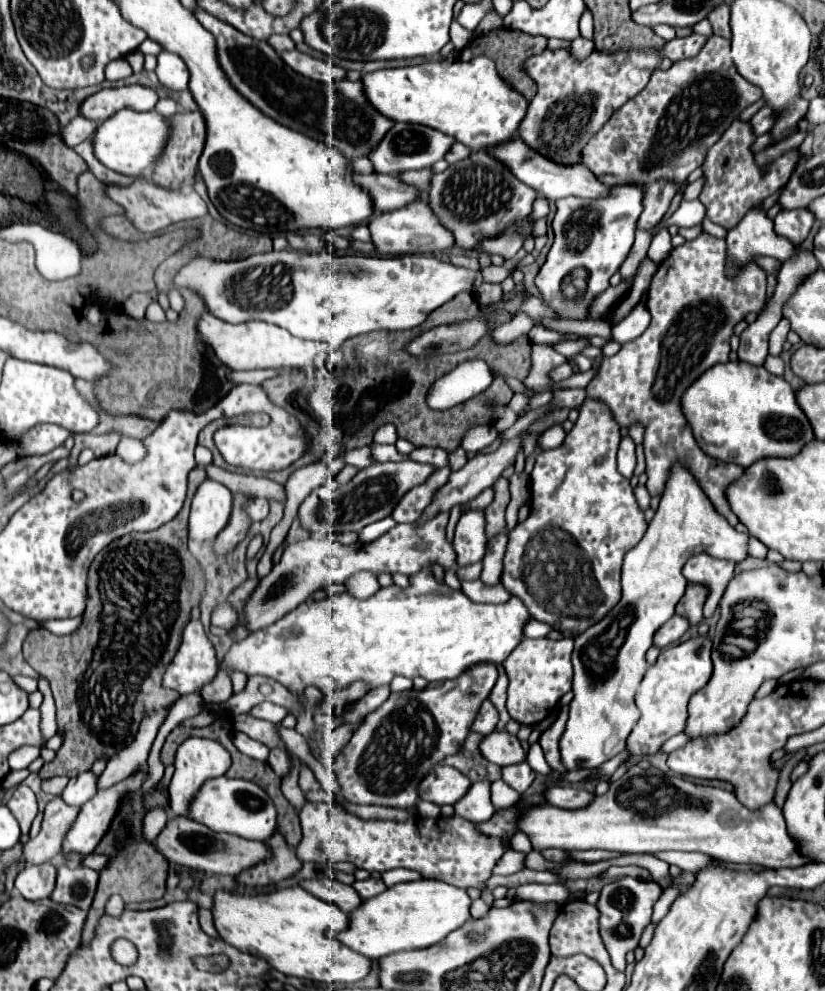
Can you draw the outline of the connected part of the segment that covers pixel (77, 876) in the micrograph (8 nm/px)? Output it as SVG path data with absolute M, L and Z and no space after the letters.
M59 867L57 869L57 885L51 893L51 901L79 905L79 909L89 909L97 887L97 871L87 867Z

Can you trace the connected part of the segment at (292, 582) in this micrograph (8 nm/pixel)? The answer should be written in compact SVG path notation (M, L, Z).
M443 512L437 515L435 519L431 519L429 523L417 527L417 531L413 531L413 525L395 525L389 533L381 535L377 541L369 543L369 545L349 545L343 547L341 543L329 539L329 537L321 537L321 539L305 539L299 543L289 545L283 555L281 561L271 569L271 573L259 581L259 587L255 589L255 593L249 597L247 605L245 605L245 615L247 615L247 627L251 631L263 629L271 623L275 623L277 619L281 619L285 613L289 613L291 609L295 609L299 603L307 601L307 597L331 583L345 583L353 573L357 571L373 571L373 573L405 573L411 575L419 569L429 567L431 563L439 563L445 569L447 567L455 567L455 551L451 547L451 543L445 539L445 527L449 521L449 512Z

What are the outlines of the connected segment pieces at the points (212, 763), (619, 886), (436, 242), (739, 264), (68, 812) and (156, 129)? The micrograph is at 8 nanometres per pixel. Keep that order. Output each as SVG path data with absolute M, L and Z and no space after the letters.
M189 737L185 739L179 749L177 749L177 755L175 755L175 773L173 773L173 779L171 779L171 785L169 785L169 797L171 797L171 809L175 815L181 815L181 817L189 817L189 805L195 797L195 791L201 789L201 785L207 781L207 779L213 779L213 777L219 777L219 775L225 775L225 771L229 769L231 765L231 757L229 753L217 743L217 741L211 741L211 739L199 739L199 737Z
M623 877L619 881L613 881L601 889L597 909L601 913L599 917L599 933L603 937L603 945L611 957L611 963L617 971L625 971L625 955L627 951L633 951L639 945L639 937L643 929L651 923L653 905L661 897L663 889L655 881L641 881L633 877Z
M423 201L411 203L393 213L383 213L379 217L373 217L369 229L377 251L383 255L407 255L407 253L411 255L411 253L435 253L436 251L452 253L452 248L456 246L453 233L449 229L443 229L443 225L435 221L431 207Z
M761 203L747 211L743 221L739 221L739 225L727 233L725 241L727 241L727 277L729 279L737 277L749 263L755 263L757 257L768 255L783 262L791 258L791 253L795 251L795 245L789 239L775 233L775 225L769 219L769 215Z
M59 797L45 807L43 825L37 837L23 843L23 859L31 865L43 865L53 861L61 853L61 841L75 821L79 809L65 805Z
M121 109L107 121L99 125L93 137L93 147L97 159L113 171L123 175L147 175L153 171L155 161L161 157L163 147L171 139L171 119L153 111L135 113L131 109Z

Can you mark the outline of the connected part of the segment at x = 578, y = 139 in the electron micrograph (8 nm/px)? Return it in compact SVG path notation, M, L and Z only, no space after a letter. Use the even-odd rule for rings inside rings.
M693 33L681 39L675 37L659 51L633 49L601 53L595 49L585 61L575 61L569 57L567 49L547 49L541 55L531 57L525 63L525 71L537 81L537 95L529 103L527 117L519 127L519 137L531 149L557 163L579 163L587 141L603 127L615 109L647 85L651 71L659 67L665 57L671 61L695 57L705 41L707 37Z

